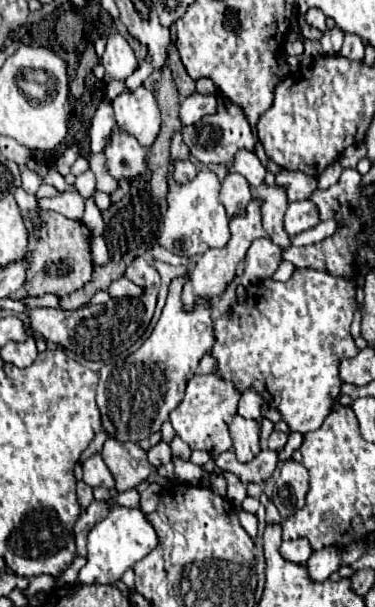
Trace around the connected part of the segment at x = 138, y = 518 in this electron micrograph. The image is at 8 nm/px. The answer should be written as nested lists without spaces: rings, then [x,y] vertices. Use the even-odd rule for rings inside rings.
[[[114,507],[110,513],[94,525],[88,535],[88,563],[80,569],[76,583],[92,585],[92,583],[112,583],[120,579],[126,569],[130,569],[136,561],[146,557],[158,543],[156,531],[146,521],[144,513],[138,507]]]

